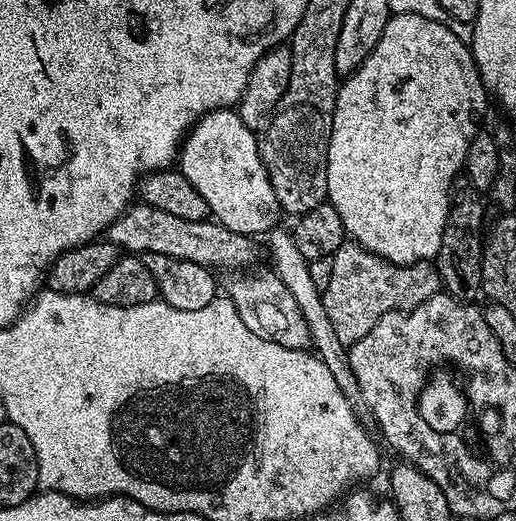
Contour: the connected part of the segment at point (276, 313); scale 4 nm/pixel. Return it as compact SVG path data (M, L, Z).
M242 271L234 275L239 275L239 277L231 279L230 290L228 290L230 302L236 307L240 319L244 319L244 327L248 327L248 331L252 331L252 335L260 335L260 339L280 343L280 347L309 350L312 344L308 323L304 323L304 315L300 315L300 306L297 305L296 299L292 299L292 291L288 291L288 287L284 283L280 283L280 279L272 271L266 271L266 273L246 272L250 271Z

